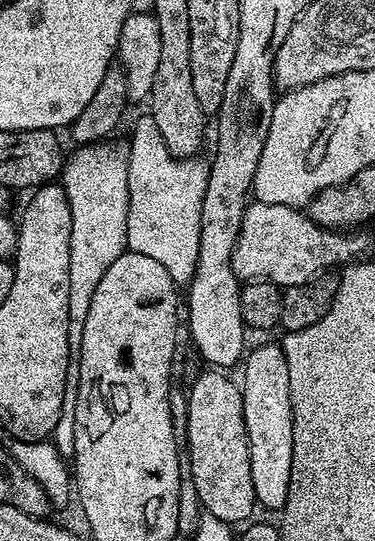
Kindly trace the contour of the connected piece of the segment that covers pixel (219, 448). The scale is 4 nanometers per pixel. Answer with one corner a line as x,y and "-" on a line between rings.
206,369
206,372
190,387
190,400
186,403
186,439
184,435
184,451
190,454
188,463
188,479
194,482
194,491
203,503
205,514
220,517
220,521
237,525
245,524
256,510
252,472
249,464
249,441
244,423
244,405
242,392
237,382
230,380
229,374
218,369

